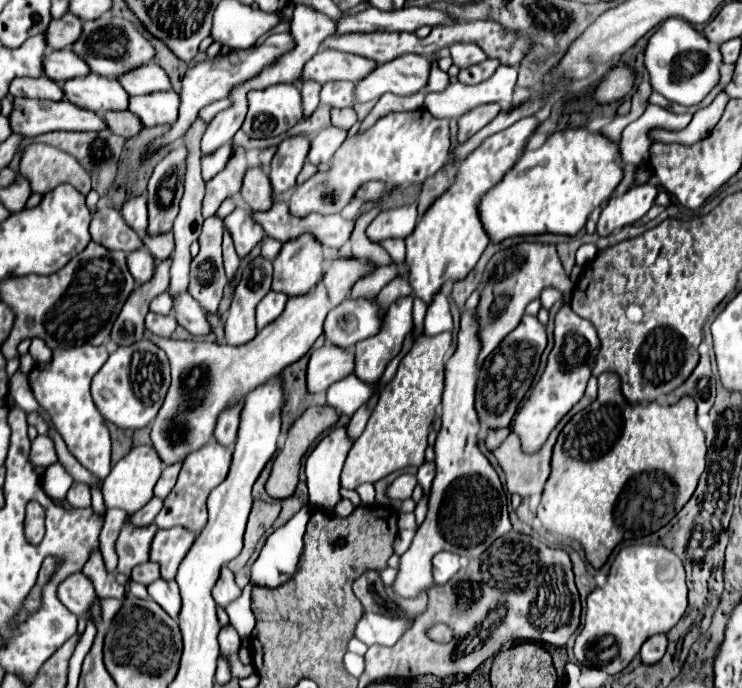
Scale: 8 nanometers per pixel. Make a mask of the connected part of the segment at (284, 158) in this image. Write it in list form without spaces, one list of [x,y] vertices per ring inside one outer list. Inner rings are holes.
[[[304,136],[286,138],[278,146],[278,152],[272,158],[272,166],[268,174],[272,184],[272,196],[284,194],[296,186],[296,176],[306,162],[308,150],[310,150],[310,142]]]

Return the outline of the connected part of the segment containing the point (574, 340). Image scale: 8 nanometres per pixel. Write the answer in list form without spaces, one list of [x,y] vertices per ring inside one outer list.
[[[562,306],[556,314],[556,328],[554,328],[554,348],[548,356],[548,364],[544,374],[540,376],[538,384],[530,390],[530,396],[526,404],[520,404],[518,412],[514,414],[514,420],[510,424],[512,432],[518,434],[522,452],[534,454],[542,448],[542,444],[548,440],[550,432],[556,428],[556,424],[564,418],[564,414],[580,402],[586,390],[586,382],[590,378],[592,364],[596,360],[600,348],[600,340],[596,336],[594,326],[590,320],[580,318],[572,312],[570,306]]]

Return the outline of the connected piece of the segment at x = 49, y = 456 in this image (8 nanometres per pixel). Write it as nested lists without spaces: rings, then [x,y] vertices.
[[[36,436],[32,440],[32,448],[30,448],[30,462],[36,468],[48,468],[56,460],[58,460],[58,456],[56,456],[52,440],[48,436]]]

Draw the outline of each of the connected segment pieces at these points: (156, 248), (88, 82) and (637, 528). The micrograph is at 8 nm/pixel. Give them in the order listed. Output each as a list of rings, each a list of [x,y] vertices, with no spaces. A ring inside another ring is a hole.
[[[144,234],[142,236],[142,242],[144,242],[144,248],[150,250],[150,254],[156,258],[156,260],[166,260],[170,256],[170,252],[174,250],[174,238],[172,234],[162,234],[162,236],[150,236],[150,234]]]
[[[88,74],[84,78],[70,78],[62,84],[64,98],[80,108],[96,114],[106,110],[126,110],[128,94],[118,80]]]
[[[612,372],[600,374],[598,376],[598,398],[588,408],[584,408],[582,412],[578,412],[566,424],[566,428],[560,432],[560,438],[558,438],[558,442],[554,446],[554,456],[552,456],[552,474],[550,474],[550,478],[546,482],[546,488],[544,488],[544,494],[542,494],[542,502],[540,502],[540,510],[536,512],[536,516],[538,516],[538,520],[542,522],[542,526],[546,530],[556,532],[556,534],[566,536],[566,538],[578,540],[584,546],[584,552],[586,552],[588,562],[594,568],[602,568],[606,564],[608,556],[612,554],[612,550],[620,542],[632,540],[632,538],[642,538],[642,536],[648,536],[648,534],[660,530],[662,526],[666,526],[676,516],[676,512],[680,512],[684,508],[684,504],[692,498],[692,494],[696,490],[696,484],[698,484],[700,474],[706,468],[706,452],[708,452],[708,448],[706,448],[704,432],[696,424],[696,402],[690,396],[682,396],[672,406],[660,406],[656,402],[650,402],[646,406],[642,406],[642,404],[630,404],[622,396],[622,392],[620,392],[620,378],[616,374],[612,374]]]

